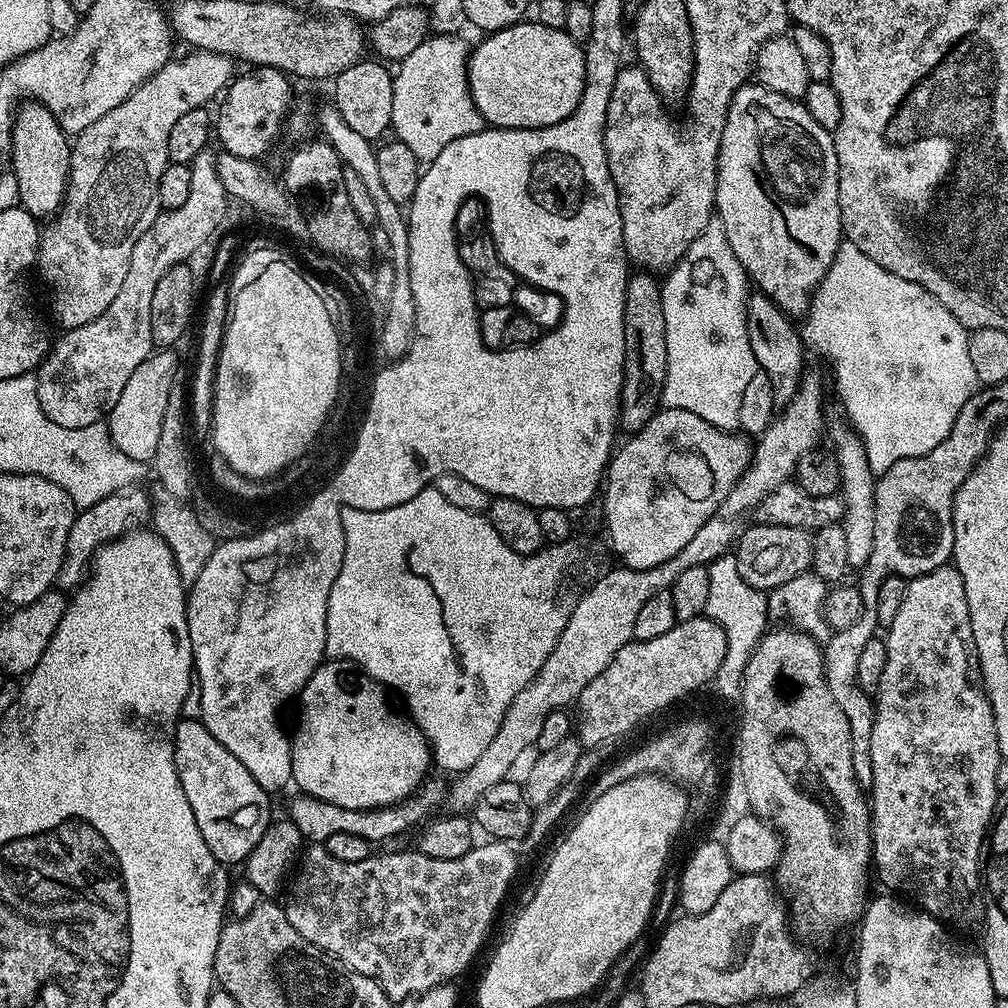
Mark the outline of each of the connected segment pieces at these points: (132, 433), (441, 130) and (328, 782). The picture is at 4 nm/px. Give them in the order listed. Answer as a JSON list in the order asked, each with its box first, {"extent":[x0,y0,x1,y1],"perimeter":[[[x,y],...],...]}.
[{"extent":[106,350,180,462],"perimeter":[[[156,350],[151,356],[130,374],[126,387],[118,402],[109,410],[106,417],[108,434],[114,446],[122,450],[130,458],[141,462],[152,462],[156,459],[158,438],[162,438],[162,418],[166,413],[166,402],[170,402],[170,390],[178,383],[176,371],[180,368],[180,360],[172,350]]]},{"extent":[391,33,486,164],"perimeter":[[[455,33],[429,35],[413,53],[399,61],[394,86],[391,131],[395,139],[409,146],[421,163],[429,164],[442,150],[468,134],[480,133],[486,127],[469,94],[467,61],[470,44]]]},{"extent":[292,659,433,810],"perimeter":[[[329,659],[314,670],[314,674],[300,691],[300,721],[292,738],[292,779],[301,793],[314,800],[334,802],[334,806],[346,806],[350,810],[363,808],[387,808],[408,799],[420,783],[429,775],[428,764],[433,763],[432,749],[407,715],[399,716],[388,709],[384,701],[385,689],[354,670],[346,660]]]}]

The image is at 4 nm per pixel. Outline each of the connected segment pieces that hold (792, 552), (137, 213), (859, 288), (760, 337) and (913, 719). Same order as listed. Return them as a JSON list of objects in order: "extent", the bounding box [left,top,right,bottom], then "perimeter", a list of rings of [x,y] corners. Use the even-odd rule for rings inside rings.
[{"extent":[734,522,812,590],"perimeter":[[[756,522],[753,525],[753,528],[752,525],[745,527],[734,545],[738,574],[742,574],[742,578],[746,578],[750,586],[771,590],[811,569],[812,536],[805,529],[774,526],[763,522]]]},{"extent":[38,50,234,329],"perimeter":[[[199,50],[189,53],[180,61],[177,59],[163,64],[145,84],[139,84],[132,91],[130,98],[114,106],[110,114],[102,114],[94,126],[86,126],[86,130],[75,137],[64,202],[49,223],[53,224],[43,229],[38,253],[38,272],[40,268],[41,278],[48,283],[48,292],[52,295],[52,312],[61,324],[61,329],[77,328],[86,326],[86,322],[94,322],[94,318],[98,318],[106,306],[114,302],[122,281],[126,279],[126,270],[130,270],[134,242],[138,242],[138,238],[150,230],[162,211],[158,202],[158,181],[169,165],[170,126],[174,126],[174,122],[178,122],[186,110],[211,105],[211,100],[215,101],[234,79],[233,57]]]},{"extent":[806,238,978,472],"perimeter":[[[846,238],[841,239],[830,270],[812,293],[806,320],[820,324],[820,348],[834,364],[836,392],[848,415],[847,423],[857,436],[866,437],[872,451],[870,459],[880,472],[890,470],[902,458],[930,454],[950,434],[962,406],[978,391],[968,349],[969,329],[962,327],[958,318],[922,286],[882,270],[874,258],[866,258]]]},{"extent":[746,290,804,406],"perimeter":[[[756,290],[748,297],[746,310],[746,334],[750,338],[750,350],[754,350],[754,358],[759,371],[770,378],[770,386],[774,386],[774,398],[777,405],[786,406],[791,402],[792,396],[798,390],[800,380],[804,377],[804,344],[796,333],[787,312],[784,312],[769,296]]]},{"extent":[870,566,1002,932],"perimeter":[[[945,566],[938,570],[930,570],[921,576],[911,577],[904,590],[902,606],[898,606],[898,615],[895,616],[892,624],[887,625],[886,632],[888,632],[888,636],[886,635],[886,670],[882,670],[880,689],[874,697],[876,705],[874,730],[870,730],[870,766],[872,767],[872,787],[870,789],[871,863],[874,865],[875,875],[877,872],[880,875],[881,882],[888,887],[885,889],[907,898],[917,909],[928,912],[934,919],[939,920],[949,929],[955,930],[957,928],[960,932],[972,932],[976,928],[977,931],[984,918],[985,906],[985,901],[982,899],[982,849],[986,844],[992,818],[996,814],[998,791],[995,786],[995,779],[1002,761],[1000,759],[1000,747],[998,746],[998,730],[994,726],[992,703],[988,701],[988,694],[984,691],[981,681],[978,679],[976,653],[972,646],[970,610],[966,602],[966,586],[962,582],[962,574],[958,574],[955,566]]]}]

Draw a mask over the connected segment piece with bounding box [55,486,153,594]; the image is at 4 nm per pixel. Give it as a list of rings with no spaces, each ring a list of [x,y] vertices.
[[[136,486],[131,490],[110,494],[110,498],[102,498],[102,502],[94,502],[94,506],[79,509],[70,526],[70,538],[66,542],[66,554],[56,575],[55,587],[65,594],[79,588],[90,571],[92,557],[96,555],[96,551],[103,544],[117,540],[125,532],[139,529],[143,525],[140,523],[149,519],[152,508],[149,493],[143,487],[140,489],[140,486]]]

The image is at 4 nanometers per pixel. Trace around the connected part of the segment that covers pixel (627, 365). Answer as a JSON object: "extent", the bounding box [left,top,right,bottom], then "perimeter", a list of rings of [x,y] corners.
{"extent":[619,270,666,434],"perimeter":[[[636,270],[628,277],[628,285],[626,286],[626,302],[624,303],[624,329],[626,330],[626,358],[624,359],[624,385],[622,386],[622,398],[620,399],[620,422],[619,427],[625,428],[625,433],[631,434],[641,432],[646,426],[646,422],[652,420],[653,414],[658,411],[660,404],[660,392],[664,388],[666,382],[666,314],[662,314],[662,294],[660,293],[662,284],[659,279],[655,280],[655,275],[649,274],[644,270]]]}

